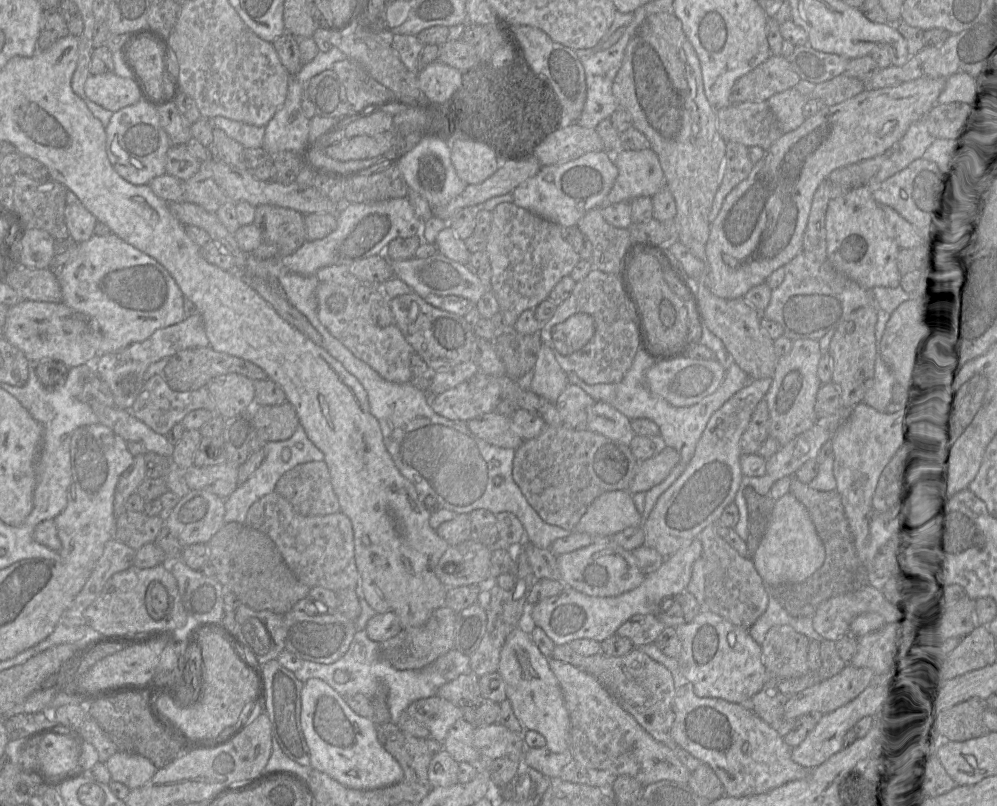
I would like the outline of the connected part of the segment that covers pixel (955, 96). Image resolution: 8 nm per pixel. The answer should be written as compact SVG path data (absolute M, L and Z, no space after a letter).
M960 71L946 78L944 89L938 98L938 104L953 101L969 101L979 104L981 92L976 74Z

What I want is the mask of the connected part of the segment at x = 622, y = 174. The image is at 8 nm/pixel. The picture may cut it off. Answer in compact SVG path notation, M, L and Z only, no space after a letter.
M651 148L640 151L620 149L612 156L618 175L604 205L641 196L653 197L666 187L658 156Z

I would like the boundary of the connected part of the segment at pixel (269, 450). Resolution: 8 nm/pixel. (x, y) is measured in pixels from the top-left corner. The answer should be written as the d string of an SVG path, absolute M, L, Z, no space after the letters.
M298 426L294 434L283 441L268 441L263 446L264 459L260 466L225 498L224 523L245 523L250 506L263 496L274 492L279 478L295 466L311 461L323 461L323 453L307 438L302 426Z

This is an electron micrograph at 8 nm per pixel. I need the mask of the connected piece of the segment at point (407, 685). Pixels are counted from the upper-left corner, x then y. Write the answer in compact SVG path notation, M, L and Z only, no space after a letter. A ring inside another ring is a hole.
M361 591L359 592L359 604L361 613L355 620L356 633L347 652L339 660L331 664L320 664L304 660L301 667L294 672L295 677L299 681L305 683L311 678L323 680L342 697L354 694L362 694L366 697L372 697L378 690L379 685L383 685L387 688L388 692L387 706L390 713L390 722L397 724L401 714L411 703L420 699L436 696L438 689L441 686L456 679L460 675L471 672L470 656L455 649L451 649L445 655L437 658L432 664L422 669L398 670L394 668L388 661L381 657L380 643L372 641L367 636L365 627L368 620L372 618L376 612L363 598ZM357 644L361 644L364 648L364 662L357 662L353 658L353 652ZM337 670L342 670L348 673L349 680L346 683L340 684L335 682L333 676Z

